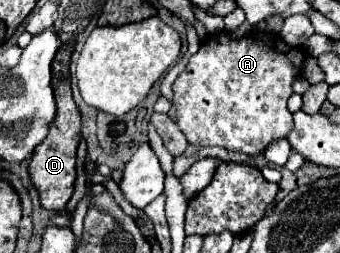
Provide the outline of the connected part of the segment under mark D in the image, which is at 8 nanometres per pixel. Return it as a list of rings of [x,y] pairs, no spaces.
[[[65,44],[53,58],[53,90],[57,102],[57,114],[49,126],[47,138],[35,148],[33,158],[29,162],[29,178],[35,190],[39,192],[41,206],[45,210],[61,212],[73,194],[73,184],[77,176],[77,146],[81,142],[81,114],[71,96],[71,78],[69,78],[69,58],[73,52],[73,44]]]

